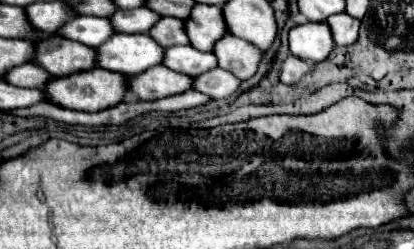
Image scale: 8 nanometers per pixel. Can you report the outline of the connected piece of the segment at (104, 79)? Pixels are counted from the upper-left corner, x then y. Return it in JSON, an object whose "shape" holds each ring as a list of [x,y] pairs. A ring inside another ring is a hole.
{"shape":[[[97,67],[67,77],[53,77],[45,85],[45,95],[49,95],[49,103],[77,111],[103,111],[105,107],[113,107],[115,103],[123,101],[125,91],[127,91],[125,75],[117,75],[113,71],[103,71]]]}

